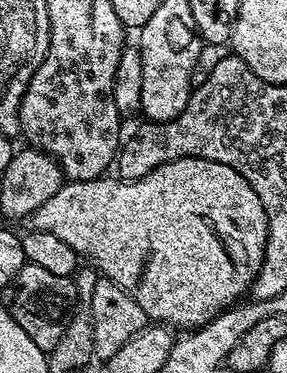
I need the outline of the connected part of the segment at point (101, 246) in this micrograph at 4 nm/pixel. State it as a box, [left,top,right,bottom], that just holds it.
[30,156,268,330]

